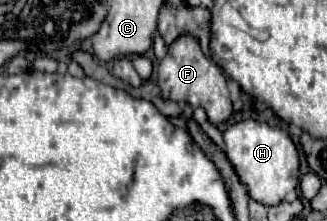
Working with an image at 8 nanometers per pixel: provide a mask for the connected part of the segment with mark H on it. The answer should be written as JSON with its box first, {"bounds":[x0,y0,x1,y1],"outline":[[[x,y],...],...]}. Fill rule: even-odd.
{"bounds":[224,119,300,205],"outline":[[[244,119],[230,125],[224,131],[226,155],[240,173],[240,181],[246,185],[248,195],[264,205],[278,205],[290,191],[300,183],[300,157],[294,141],[280,127],[260,123],[254,119]]]}

